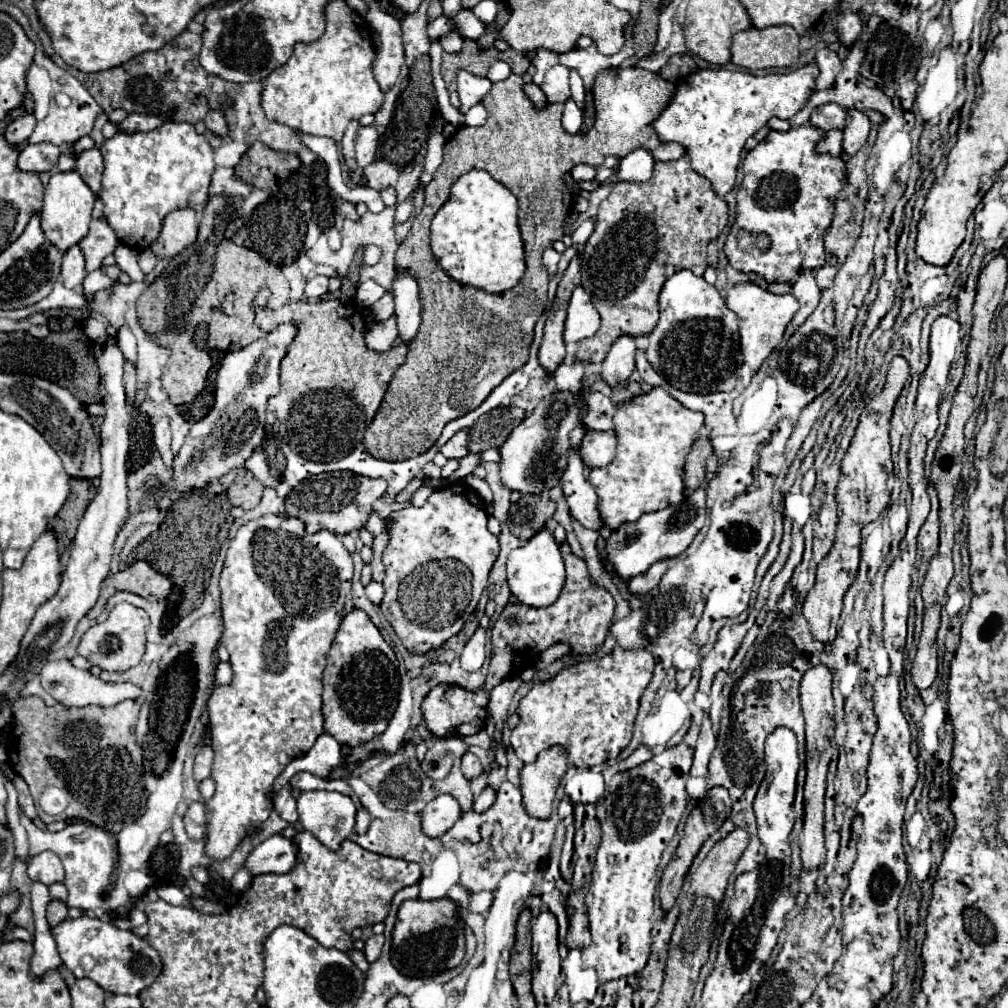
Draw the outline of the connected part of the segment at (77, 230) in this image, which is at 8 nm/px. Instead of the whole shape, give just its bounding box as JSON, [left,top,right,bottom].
[40,170,94,252]

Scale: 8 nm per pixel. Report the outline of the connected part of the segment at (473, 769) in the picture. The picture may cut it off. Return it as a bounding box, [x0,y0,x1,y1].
[462,752,484,780]

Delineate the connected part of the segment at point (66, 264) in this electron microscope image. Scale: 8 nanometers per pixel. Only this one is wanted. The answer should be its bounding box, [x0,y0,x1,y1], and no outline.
[60,246,86,288]

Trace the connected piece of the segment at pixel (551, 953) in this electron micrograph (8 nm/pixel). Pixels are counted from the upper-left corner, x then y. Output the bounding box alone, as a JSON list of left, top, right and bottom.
[532,910,564,1004]

